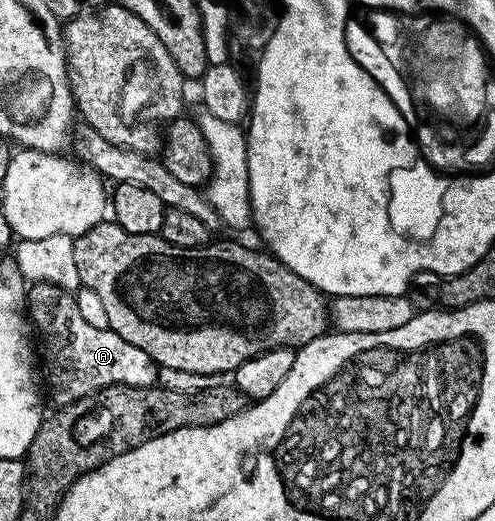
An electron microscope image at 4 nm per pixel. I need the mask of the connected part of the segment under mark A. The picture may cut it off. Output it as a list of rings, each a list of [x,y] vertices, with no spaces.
[[[31,283],[27,290],[27,312],[32,326],[37,327],[43,335],[43,343],[39,345],[41,361],[45,363],[45,371],[52,391],[55,393],[56,402],[67,404],[87,396],[93,391],[103,387],[126,386],[126,387],[152,387],[157,382],[159,373],[158,364],[152,362],[147,353],[129,341],[121,337],[111,328],[98,329],[93,325],[86,324],[85,317],[77,308],[74,294],[60,289],[52,283]]]

